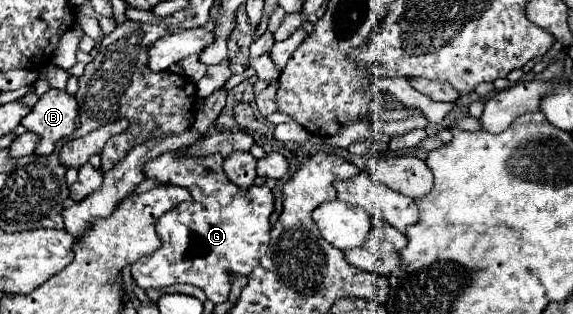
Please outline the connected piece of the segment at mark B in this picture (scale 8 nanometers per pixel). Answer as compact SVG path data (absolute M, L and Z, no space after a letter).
M51 88L49 92L45 92L39 102L33 106L33 110L21 120L21 124L39 136L39 144L35 148L35 154L39 156L49 156L53 152L53 146L57 140L69 136L75 132L75 122L77 122L77 116L79 116L79 106L77 106L77 100L75 96L69 96L65 90L55 90Z

